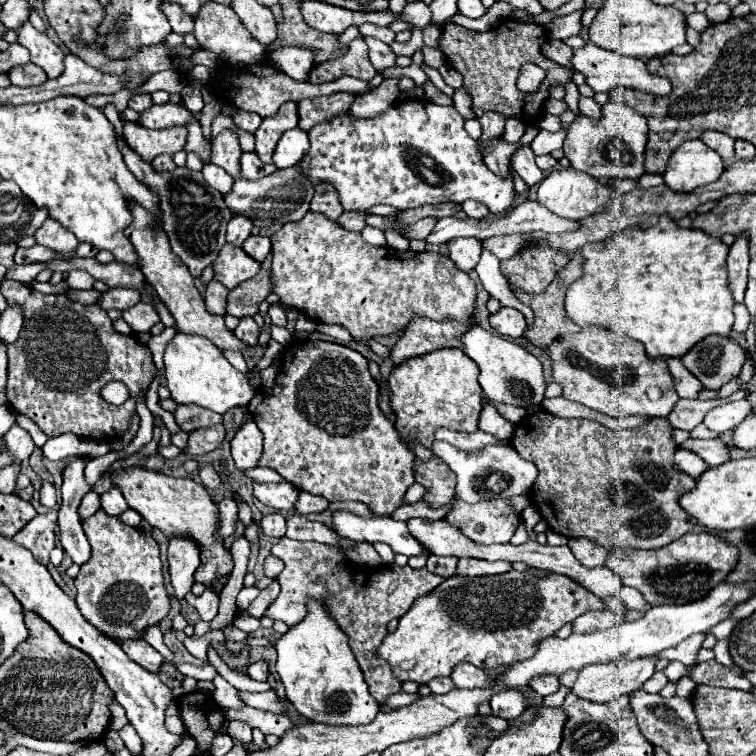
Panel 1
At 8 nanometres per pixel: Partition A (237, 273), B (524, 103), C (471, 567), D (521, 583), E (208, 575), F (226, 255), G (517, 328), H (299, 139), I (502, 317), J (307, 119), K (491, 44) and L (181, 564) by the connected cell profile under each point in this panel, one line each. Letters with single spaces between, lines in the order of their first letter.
A F
B K
C
D
E
G I
H
J
L

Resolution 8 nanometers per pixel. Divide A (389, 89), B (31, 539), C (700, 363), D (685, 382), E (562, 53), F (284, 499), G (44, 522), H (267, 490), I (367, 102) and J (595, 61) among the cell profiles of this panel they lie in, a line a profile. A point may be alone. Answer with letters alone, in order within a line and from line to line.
A I
B G
C
D
E
F H
J

